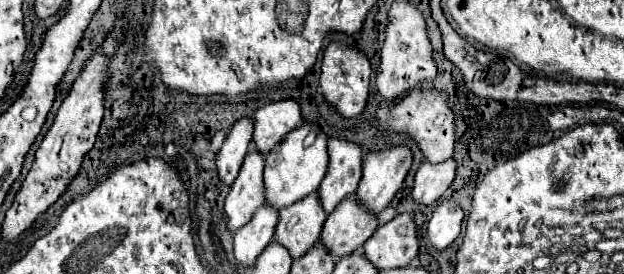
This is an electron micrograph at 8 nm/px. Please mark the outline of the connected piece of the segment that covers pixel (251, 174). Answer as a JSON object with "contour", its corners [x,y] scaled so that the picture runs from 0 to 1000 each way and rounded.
{"contour":[[[402,544],[386,602],[383,646],[377,653],[361,726],[357,770],[364,792],[364,836],[370,850],[377,850],[393,814],[399,814],[405,777],[425,741],[421,588],[425,588],[425,566]]]}

